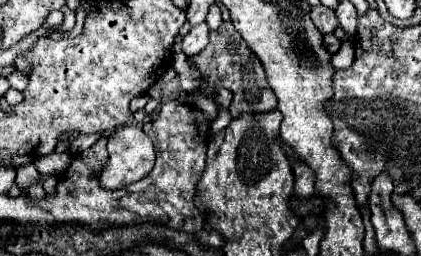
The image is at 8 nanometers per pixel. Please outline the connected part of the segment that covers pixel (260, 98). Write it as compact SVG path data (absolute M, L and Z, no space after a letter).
M231 21L223 22L216 31L210 31L208 45L191 58L195 66L201 72L201 78L213 86L223 86L233 92L233 100L229 106L229 112L233 118L239 118L245 112L265 114L277 108L277 96L267 84L265 70L259 62L259 58L251 52L247 43L235 30Z

